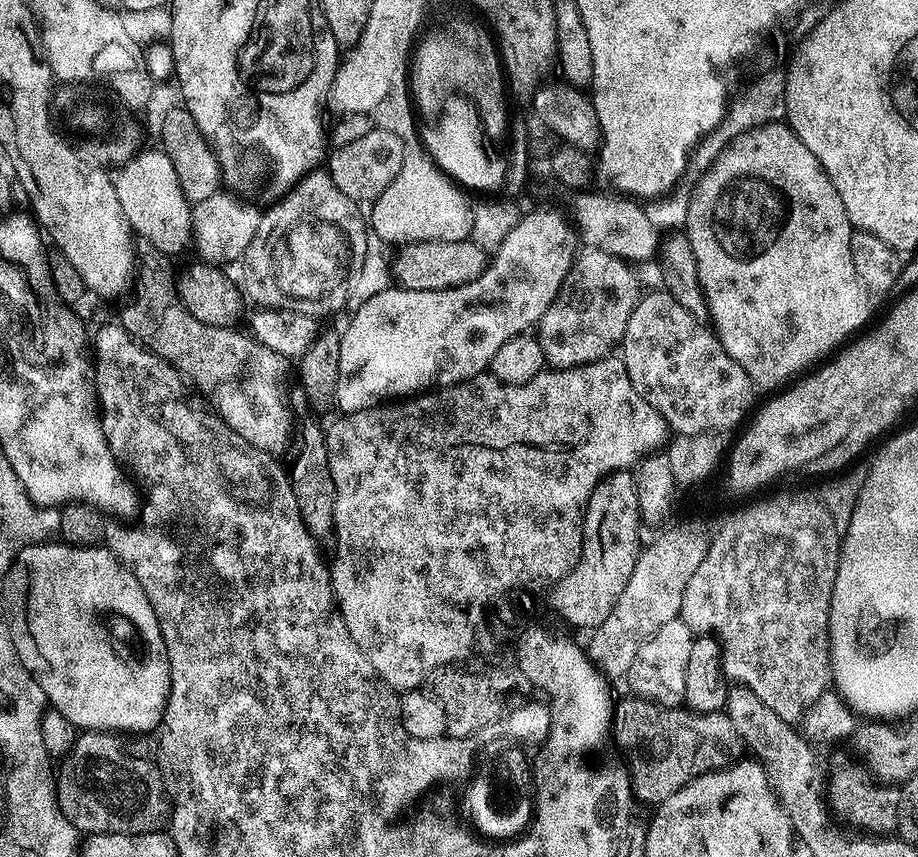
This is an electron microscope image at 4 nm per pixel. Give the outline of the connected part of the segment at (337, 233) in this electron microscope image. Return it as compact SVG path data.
M327 171L309 172L283 200L263 213L254 242L242 257L242 288L247 299L264 310L323 317L332 299L349 291L350 277L364 261L370 228L365 213L363 216L356 208L357 201L342 194Z

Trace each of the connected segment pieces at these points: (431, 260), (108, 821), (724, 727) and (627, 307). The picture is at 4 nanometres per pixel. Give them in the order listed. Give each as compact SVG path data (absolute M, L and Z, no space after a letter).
M471 238L458 242L413 240L401 247L394 260L394 280L410 290L446 290L474 282L490 263L487 251Z
M84 730L77 735L72 749L63 757L56 776L56 801L80 834L146 834L159 832L170 820L170 796L164 793L166 776L158 763L158 756L143 744L143 739L128 734Z
M627 698L614 710L614 738L628 751L632 790L637 801L661 804L694 778L728 768L745 755L744 739L723 711L693 712L687 707L661 708L648 700Z
M589 247L581 251L572 261L572 268L566 274L564 286L555 302L548 307L538 325L538 339L542 346L545 365L552 370L580 368L583 364L593 364L613 355L612 347L619 345L626 334L626 322L640 301L642 287L632 273L633 265L618 256L611 256L602 250Z

